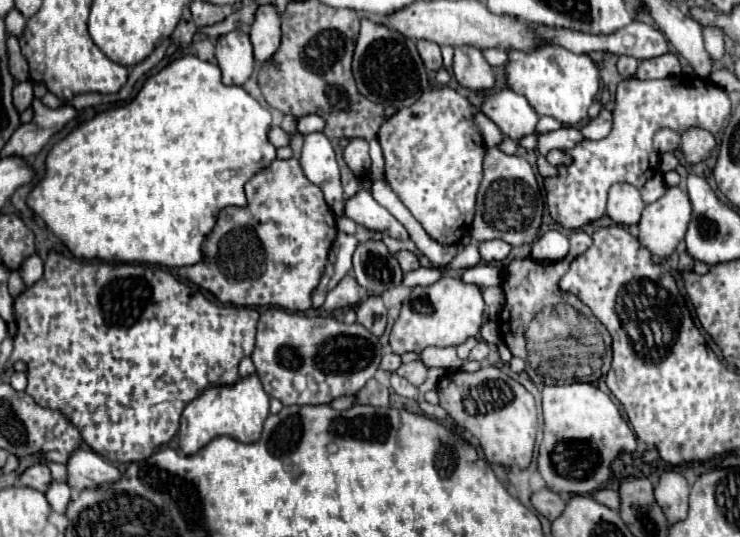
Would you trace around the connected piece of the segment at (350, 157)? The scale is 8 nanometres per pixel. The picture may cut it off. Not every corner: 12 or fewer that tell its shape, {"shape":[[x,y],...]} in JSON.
{"shape":[[349,140],[343,160],[357,178],[371,168],[367,140]]}

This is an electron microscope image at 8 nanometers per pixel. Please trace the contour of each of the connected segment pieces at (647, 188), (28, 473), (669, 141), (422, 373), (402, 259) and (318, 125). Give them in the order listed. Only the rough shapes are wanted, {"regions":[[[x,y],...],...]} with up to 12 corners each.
{"regions":[[[655,174],[643,188],[645,204],[659,200],[667,186],[661,174]],[[45,464],[29,466],[19,474],[21,486],[45,492],[51,482]],[[661,128],[653,138],[657,152],[675,152],[681,134]],[[423,362],[401,364],[397,374],[419,386],[427,376]],[[399,250],[395,258],[399,260],[403,272],[419,268],[417,256]],[[315,114],[297,118],[297,132],[321,132],[323,118]]]}

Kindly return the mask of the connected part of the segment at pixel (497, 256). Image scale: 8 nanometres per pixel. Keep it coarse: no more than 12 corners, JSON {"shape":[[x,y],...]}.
{"shape":[[503,240],[481,242],[485,262],[501,262],[509,256],[511,244]]}

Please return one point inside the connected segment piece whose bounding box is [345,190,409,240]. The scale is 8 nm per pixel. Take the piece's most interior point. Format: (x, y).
(362, 208)

